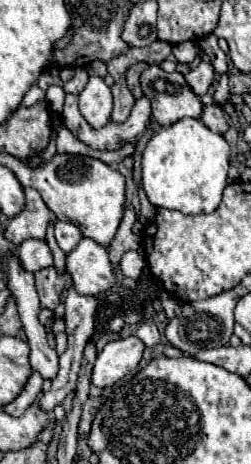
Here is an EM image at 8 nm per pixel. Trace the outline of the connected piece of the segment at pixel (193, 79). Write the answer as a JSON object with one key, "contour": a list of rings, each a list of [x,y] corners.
{"contour":[[[201,61],[199,67],[191,69],[191,71],[185,75],[185,79],[187,79],[187,83],[191,85],[191,89],[193,89],[199,97],[203,97],[203,95],[209,91],[209,87],[213,85],[213,81],[215,81],[213,65],[211,65],[209,61]]]}

